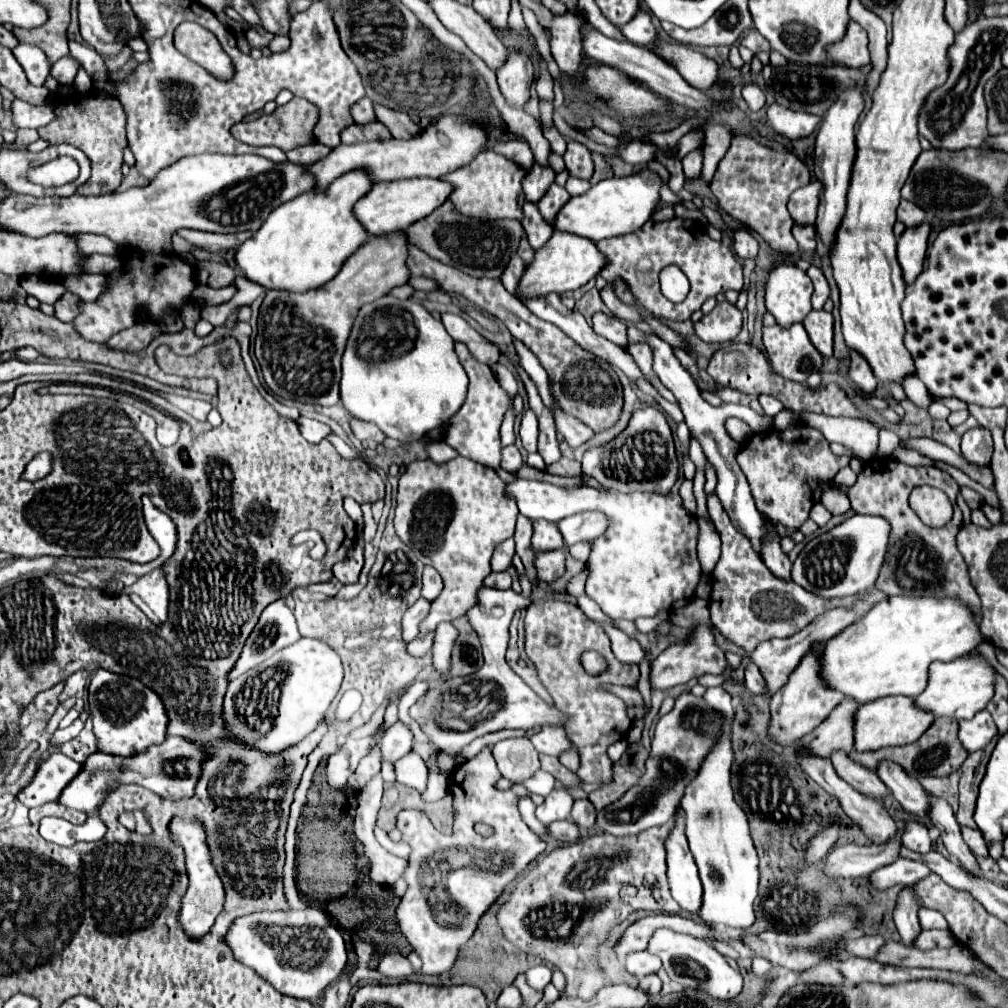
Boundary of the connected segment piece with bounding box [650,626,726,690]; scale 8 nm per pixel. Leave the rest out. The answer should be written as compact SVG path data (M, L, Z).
M698 626L694 636L688 640L688 642L680 642L680 644L674 644L670 648L666 648L652 664L650 664L650 688L656 688L656 690L668 690L672 686L678 686L678 684L686 684L688 680L692 678L698 678L702 674L720 674L724 672L724 666L726 666L726 658L724 658L724 652L716 646L714 642L714 636L710 632L708 626Z

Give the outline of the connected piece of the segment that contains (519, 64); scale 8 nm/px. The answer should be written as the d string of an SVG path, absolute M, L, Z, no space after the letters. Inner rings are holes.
M512 48L510 60L496 72L498 76L498 86L502 96L510 106L524 108L524 104L530 100L530 82L534 78L534 68L528 64L528 58Z

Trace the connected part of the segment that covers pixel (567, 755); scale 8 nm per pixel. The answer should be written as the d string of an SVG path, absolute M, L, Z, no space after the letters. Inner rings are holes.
M572 748L570 752L562 752L562 756L558 756L560 758L560 762L568 768L568 770L572 770L572 772L576 772L576 768L578 768L578 752Z

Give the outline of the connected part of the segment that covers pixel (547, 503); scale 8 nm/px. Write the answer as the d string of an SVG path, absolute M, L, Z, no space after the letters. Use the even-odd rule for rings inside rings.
M522 480L508 484L508 494L516 498L518 510L530 520L558 523L578 512L598 510L610 520L610 528L598 540L592 540L592 552L586 560L586 594L614 620L636 620L638 616L656 616L668 612L668 620L654 628L656 636L670 634L670 616L688 606L702 576L698 560L698 520L684 508L680 494L656 492L618 492L592 486L560 488L540 480Z

